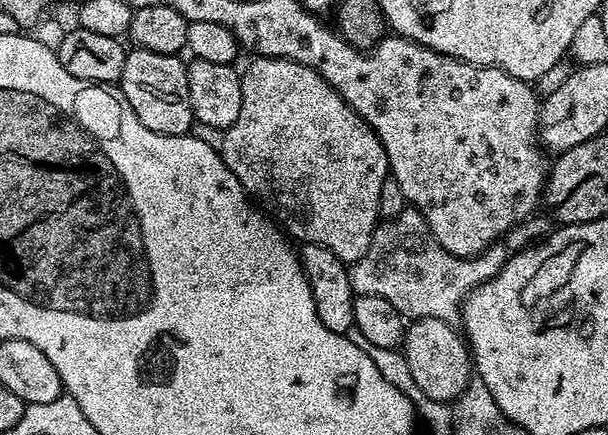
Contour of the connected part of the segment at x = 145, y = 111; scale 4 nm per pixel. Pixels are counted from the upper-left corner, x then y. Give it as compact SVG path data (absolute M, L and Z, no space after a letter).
M138 47L132 48L127 54L117 85L122 89L125 99L129 99L129 107L133 107L137 119L141 119L149 131L170 137L181 137L192 132L195 116L189 103L188 62L183 59L173 53L161 55L157 51Z

